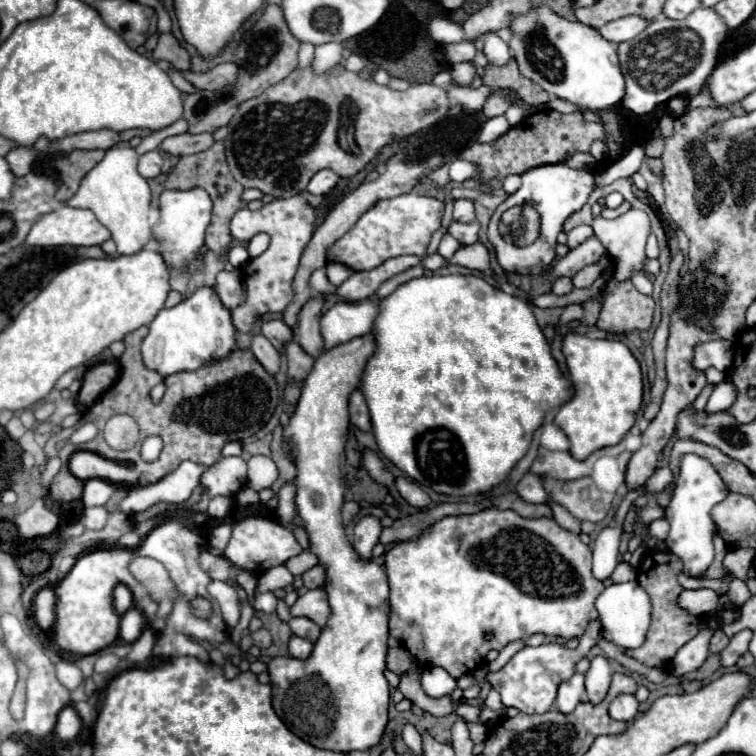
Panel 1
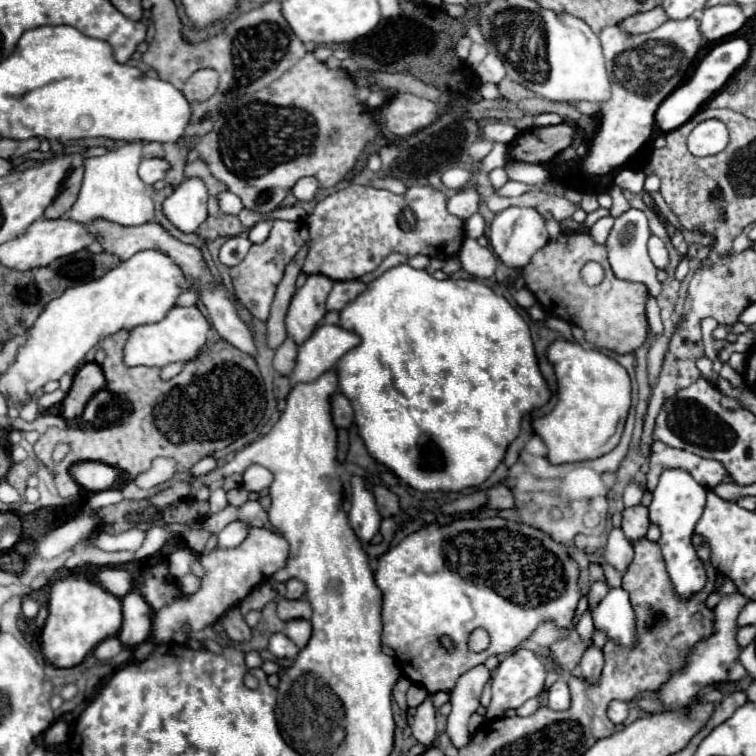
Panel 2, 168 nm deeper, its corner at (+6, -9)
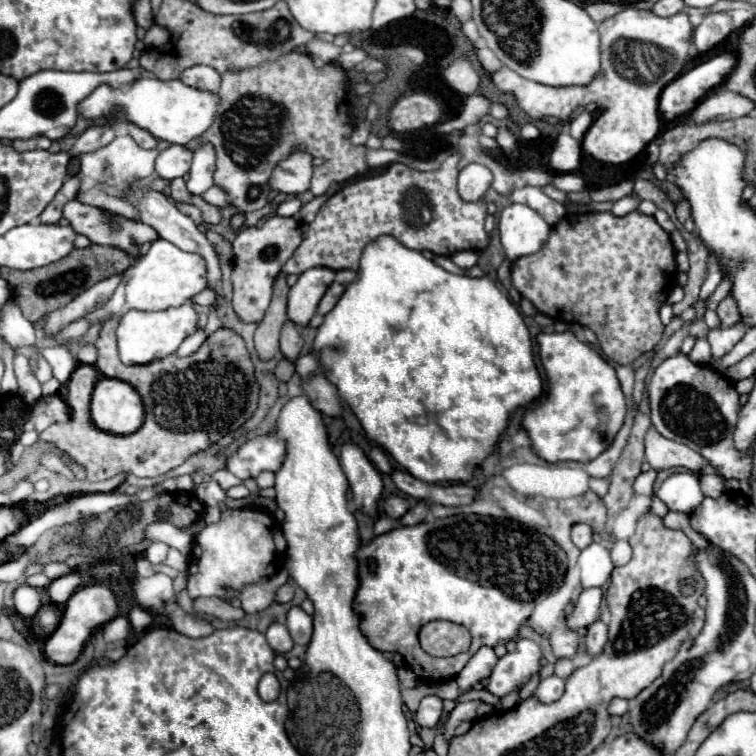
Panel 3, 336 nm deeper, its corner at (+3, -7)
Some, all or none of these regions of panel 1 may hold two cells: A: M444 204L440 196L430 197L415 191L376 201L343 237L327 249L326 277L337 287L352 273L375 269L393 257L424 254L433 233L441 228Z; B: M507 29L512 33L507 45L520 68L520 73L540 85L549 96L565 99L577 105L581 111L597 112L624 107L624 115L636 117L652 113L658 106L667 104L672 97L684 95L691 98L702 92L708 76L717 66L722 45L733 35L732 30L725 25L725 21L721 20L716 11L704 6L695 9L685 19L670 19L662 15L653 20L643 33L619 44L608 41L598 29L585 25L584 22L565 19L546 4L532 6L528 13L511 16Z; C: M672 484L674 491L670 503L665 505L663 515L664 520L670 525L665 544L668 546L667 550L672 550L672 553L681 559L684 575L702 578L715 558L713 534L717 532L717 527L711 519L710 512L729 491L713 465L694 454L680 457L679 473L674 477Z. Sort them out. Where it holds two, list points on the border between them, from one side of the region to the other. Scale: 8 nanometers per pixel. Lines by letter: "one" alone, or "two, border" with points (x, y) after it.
A: two, border (328, 261), (341, 262), (354, 271)
B: two, border (617, 44), (616, 56), (624, 79), (624, 91), (620, 97), (619, 106)
C: one

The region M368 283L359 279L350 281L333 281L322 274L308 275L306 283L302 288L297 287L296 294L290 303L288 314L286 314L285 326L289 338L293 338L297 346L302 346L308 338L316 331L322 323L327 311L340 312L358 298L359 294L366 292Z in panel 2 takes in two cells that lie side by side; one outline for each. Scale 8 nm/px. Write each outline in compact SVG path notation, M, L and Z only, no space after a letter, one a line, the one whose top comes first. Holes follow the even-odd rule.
M314 274L308 275L302 288L297 287L285 321L288 337L293 338L297 346L302 346L322 323L333 286L330 278Z
M359 279L350 281L334 281L332 291L327 298L326 308L327 311L340 312L358 298L359 294L366 292L368 283L362 282Z

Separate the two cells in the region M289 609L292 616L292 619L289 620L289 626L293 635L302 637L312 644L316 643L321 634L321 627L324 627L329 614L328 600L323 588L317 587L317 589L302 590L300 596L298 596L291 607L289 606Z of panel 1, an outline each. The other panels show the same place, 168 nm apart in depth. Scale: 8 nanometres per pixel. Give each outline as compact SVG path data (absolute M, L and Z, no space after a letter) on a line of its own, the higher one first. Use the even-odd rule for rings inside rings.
M323 588L302 590L296 601L289 606L292 617L308 617L316 625L324 627L328 619L329 605Z
M292 617L289 620L289 626L293 635L302 637L312 644L316 643L321 634L320 626L316 625L314 621L308 620L308 617Z

